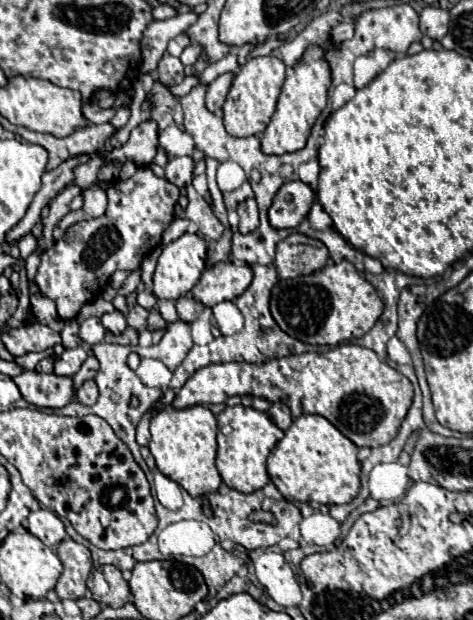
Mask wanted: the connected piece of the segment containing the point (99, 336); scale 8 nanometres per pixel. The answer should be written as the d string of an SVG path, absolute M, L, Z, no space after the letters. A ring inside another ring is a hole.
M88 317L82 325L80 325L80 339L88 345L96 345L100 341L104 341L104 335L106 335L106 329L104 325L100 323L98 317Z

